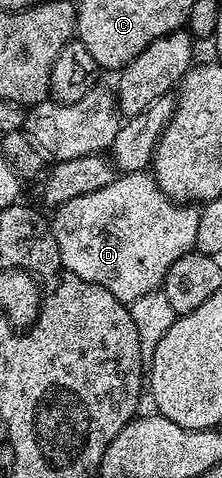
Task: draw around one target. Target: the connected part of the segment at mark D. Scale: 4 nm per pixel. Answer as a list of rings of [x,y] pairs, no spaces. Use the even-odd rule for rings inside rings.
[[[143,170],[121,174],[105,188],[94,189],[94,193],[82,193],[82,197],[61,203],[53,215],[56,216],[51,216],[50,226],[61,253],[61,268],[94,285],[102,285],[102,289],[110,289],[110,293],[120,295],[123,292],[132,297],[161,290],[170,265],[195,248],[200,207],[171,199],[162,193],[156,178]]]

